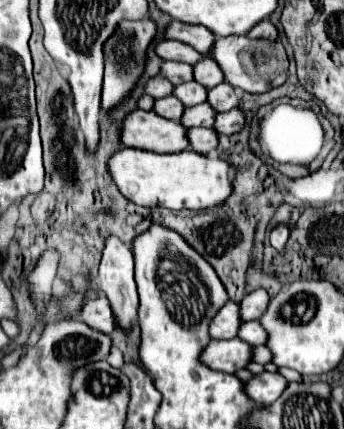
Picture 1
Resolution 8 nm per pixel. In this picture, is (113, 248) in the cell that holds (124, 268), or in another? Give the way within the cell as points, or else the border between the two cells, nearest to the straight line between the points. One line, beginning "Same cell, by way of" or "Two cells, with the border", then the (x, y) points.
Same cell, by way of (119, 258)

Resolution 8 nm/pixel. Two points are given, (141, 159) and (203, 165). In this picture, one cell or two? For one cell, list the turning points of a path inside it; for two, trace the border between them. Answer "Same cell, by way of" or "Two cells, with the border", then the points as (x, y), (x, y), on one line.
Same cell, by way of (172, 170)

